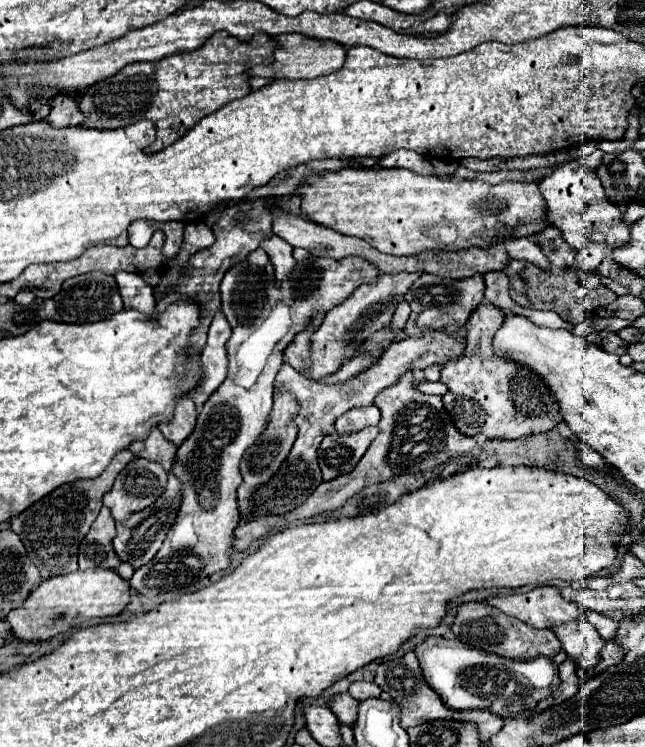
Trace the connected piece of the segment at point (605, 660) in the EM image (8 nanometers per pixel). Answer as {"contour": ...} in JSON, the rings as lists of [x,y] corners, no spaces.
{"contour":[[[608,641],[606,647],[602,649],[602,659],[600,659],[600,663],[598,663],[594,669],[588,669],[586,673],[584,673],[582,669],[578,669],[578,675],[580,675],[580,679],[584,679],[584,675],[586,675],[586,677],[594,677],[594,675],[598,675],[598,673],[604,673],[608,667],[618,665],[618,663],[622,661],[622,657],[624,657],[624,649],[622,649],[620,645]]]}

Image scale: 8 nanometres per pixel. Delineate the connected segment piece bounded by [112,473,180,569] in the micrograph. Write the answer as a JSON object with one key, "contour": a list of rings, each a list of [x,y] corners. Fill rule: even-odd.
{"contour":[[[170,473],[170,475],[168,475],[166,491],[164,491],[164,495],[162,495],[154,505],[150,505],[150,507],[138,511],[138,513],[134,513],[134,515],[132,515],[128,521],[124,521],[124,523],[116,523],[116,537],[114,537],[112,543],[114,543],[114,551],[116,551],[118,559],[120,559],[122,563],[130,563],[134,569],[146,565],[146,563],[154,557],[154,553],[160,549],[160,545],[162,545],[162,541],[164,541],[164,537],[166,537],[170,525],[172,525],[174,519],[176,519],[178,509],[180,509],[180,483],[178,483],[178,479]]]}

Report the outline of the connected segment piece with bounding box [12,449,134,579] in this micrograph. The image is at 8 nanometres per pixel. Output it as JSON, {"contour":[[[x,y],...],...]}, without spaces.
{"contour":[[[128,449],[118,451],[100,477],[66,483],[12,519],[12,531],[16,531],[18,537],[22,539],[24,547],[28,549],[28,555],[40,569],[42,579],[72,573],[78,569],[78,561],[76,561],[78,545],[88,533],[90,525],[94,523],[94,517],[100,513],[104,493],[112,489],[114,479],[124,469],[124,465],[128,465],[128,461],[132,459],[134,453],[130,453]]]}

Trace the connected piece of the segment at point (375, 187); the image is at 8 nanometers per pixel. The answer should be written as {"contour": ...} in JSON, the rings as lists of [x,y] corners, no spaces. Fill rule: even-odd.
{"contour":[[[342,169],[338,173],[308,177],[296,193],[302,197],[302,211],[310,221],[326,225],[344,235],[364,239],[378,251],[390,255],[418,255],[440,249],[456,251],[462,247],[486,249],[504,239],[530,237],[550,225],[546,201],[540,193],[540,185],[534,181],[502,181],[490,185],[478,179],[440,179],[432,175],[418,175],[406,169]]]}

